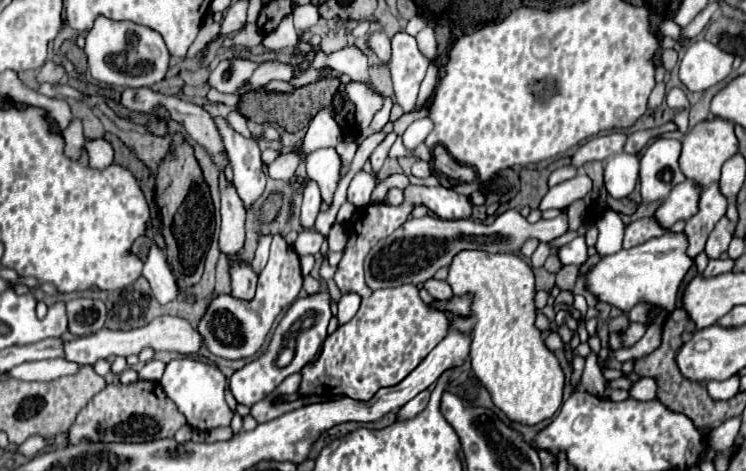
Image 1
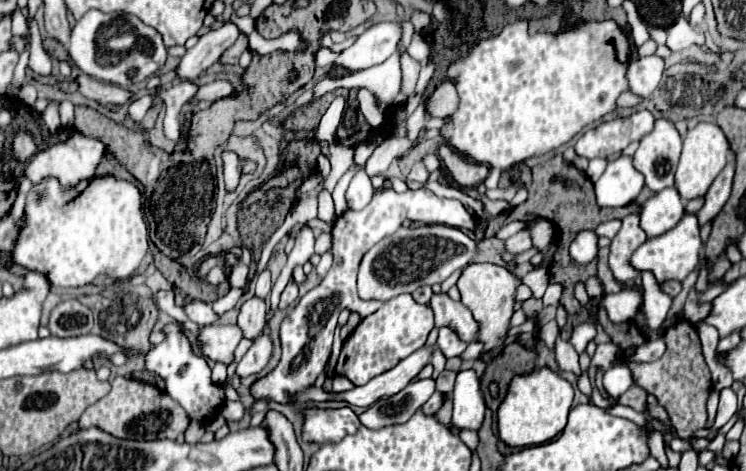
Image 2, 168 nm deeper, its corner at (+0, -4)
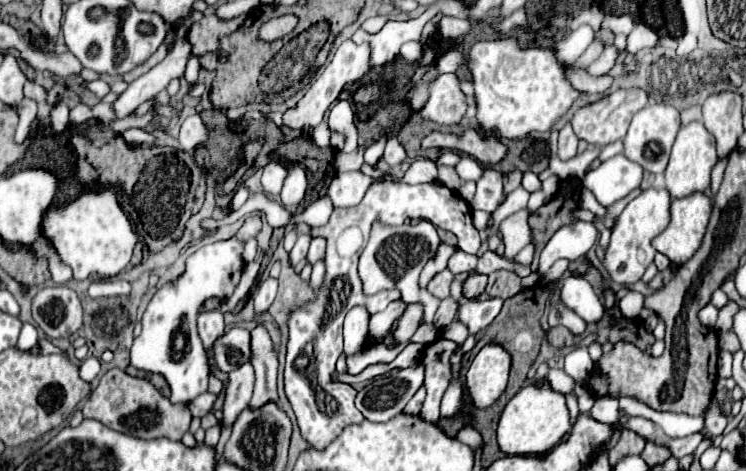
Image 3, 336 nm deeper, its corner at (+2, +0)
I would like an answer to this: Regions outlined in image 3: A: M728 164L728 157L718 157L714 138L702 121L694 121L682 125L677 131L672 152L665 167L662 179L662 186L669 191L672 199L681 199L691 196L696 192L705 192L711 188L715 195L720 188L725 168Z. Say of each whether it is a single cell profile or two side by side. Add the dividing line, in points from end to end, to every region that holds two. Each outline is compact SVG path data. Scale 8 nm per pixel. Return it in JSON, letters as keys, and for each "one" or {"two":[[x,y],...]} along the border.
{"A":{"two":[[718,157],[712,165],[709,174],[710,187]]}}

